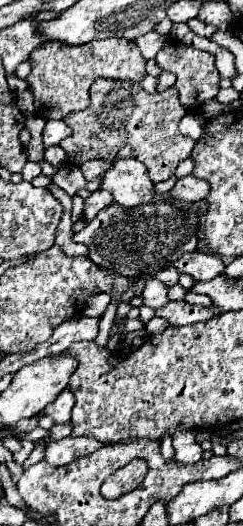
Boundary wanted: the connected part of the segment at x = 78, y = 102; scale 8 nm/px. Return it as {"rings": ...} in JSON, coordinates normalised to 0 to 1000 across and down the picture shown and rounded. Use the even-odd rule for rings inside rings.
{"rings":[[[432,72],[391,76],[350,87],[276,87],[276,84],[226,84],[185,80],[144,99],[128,99],[128,122],[136,137],[111,148],[119,167],[144,183],[144,217],[160,217],[185,228],[259,228],[284,213],[317,213],[358,205],[366,198],[366,163],[391,148],[490,148],[490,152],[547,152],[580,156],[597,137],[597,110],[580,106],[572,91],[556,91],[547,80],[514,72]]]}

